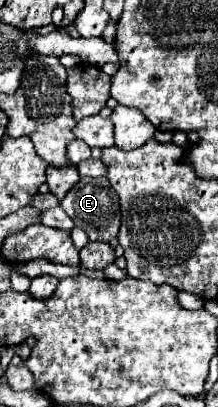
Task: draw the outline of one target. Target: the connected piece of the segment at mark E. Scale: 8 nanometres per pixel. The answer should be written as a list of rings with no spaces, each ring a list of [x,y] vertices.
[[[85,176],[85,178],[81,178],[67,192],[65,200],[61,202],[61,208],[69,214],[69,218],[75,222],[75,226],[79,226],[81,230],[85,230],[85,234],[89,236],[91,242],[111,242],[119,234],[121,204],[119,204],[119,196],[111,188],[107,176],[101,176],[101,178]]]

